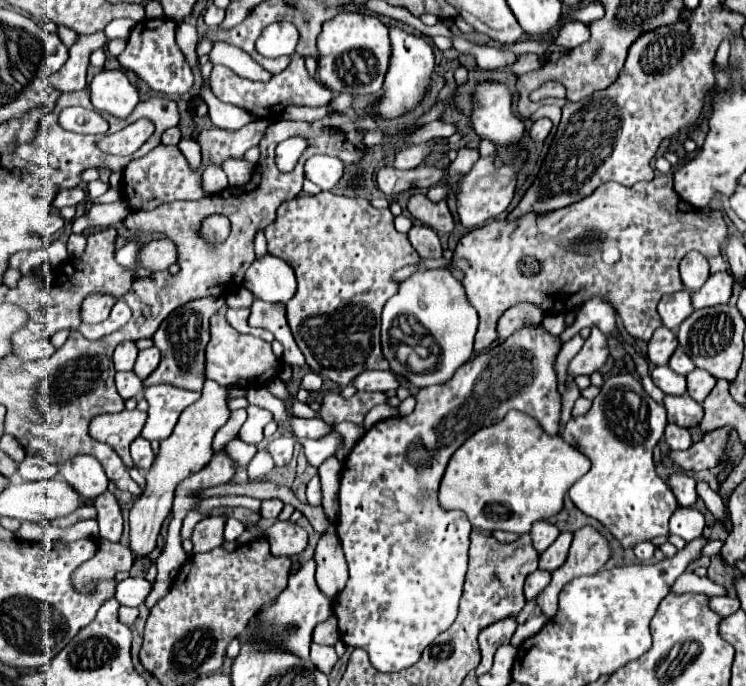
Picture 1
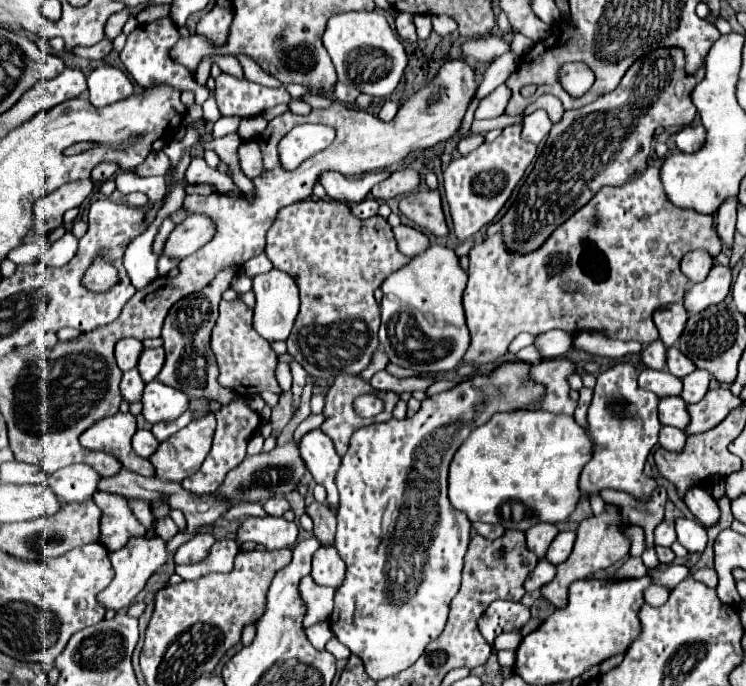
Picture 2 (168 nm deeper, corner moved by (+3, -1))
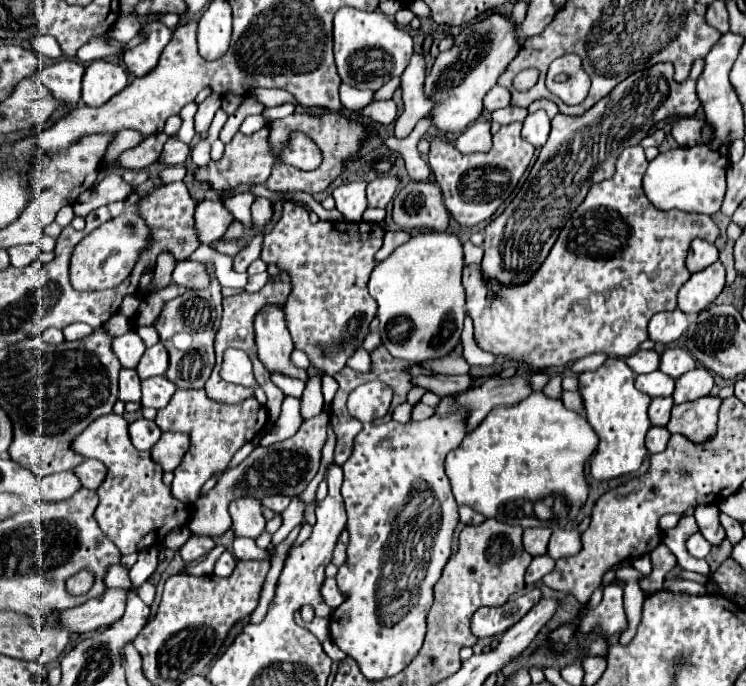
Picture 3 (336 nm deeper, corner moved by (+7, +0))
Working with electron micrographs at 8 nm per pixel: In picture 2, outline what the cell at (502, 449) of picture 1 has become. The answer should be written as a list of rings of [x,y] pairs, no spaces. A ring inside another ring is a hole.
[[[498,412],[486,424],[478,426],[470,438],[454,454],[448,476],[450,504],[464,512],[470,522],[500,524],[506,530],[528,530],[536,522],[560,522],[570,516],[580,498],[578,478],[586,462],[592,458],[592,444],[582,426],[574,418],[556,416],[552,412]]]

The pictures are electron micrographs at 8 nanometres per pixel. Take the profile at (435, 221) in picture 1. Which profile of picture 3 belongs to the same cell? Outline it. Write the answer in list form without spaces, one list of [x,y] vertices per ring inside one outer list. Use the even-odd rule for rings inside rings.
[[[410,181],[394,197],[392,219],[404,229],[446,231],[450,215],[442,203],[440,187],[434,181]]]

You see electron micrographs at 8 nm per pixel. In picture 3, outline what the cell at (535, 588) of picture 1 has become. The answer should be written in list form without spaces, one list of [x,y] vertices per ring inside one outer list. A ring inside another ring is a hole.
[[[550,555],[534,557],[528,571],[526,571],[526,585],[536,585],[544,575],[548,575],[554,569],[554,559]]]

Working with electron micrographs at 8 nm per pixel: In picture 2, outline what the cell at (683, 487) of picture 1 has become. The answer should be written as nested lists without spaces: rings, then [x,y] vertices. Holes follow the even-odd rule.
[[[692,488],[692,490],[688,490],[688,494],[684,494],[684,504],[688,506],[688,510],[708,528],[708,526],[712,526],[712,524],[716,524],[718,522],[718,518],[720,518],[720,510],[718,510],[718,506],[716,506],[716,500],[708,494],[708,492],[704,492],[702,488]]]

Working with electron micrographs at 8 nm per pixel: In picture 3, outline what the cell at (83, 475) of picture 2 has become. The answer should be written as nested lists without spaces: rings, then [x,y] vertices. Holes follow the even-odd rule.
[[[72,471],[54,473],[40,479],[40,493],[44,501],[64,501],[72,497],[72,493],[76,493],[80,487],[82,485]]]

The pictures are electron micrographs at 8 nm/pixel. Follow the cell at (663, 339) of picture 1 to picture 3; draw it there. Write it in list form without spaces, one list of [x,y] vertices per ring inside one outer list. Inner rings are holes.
[[[636,351],[634,355],[626,357],[626,365],[636,373],[636,375],[642,375],[642,373],[652,373],[658,369],[658,363],[660,363],[660,355],[656,351]]]

